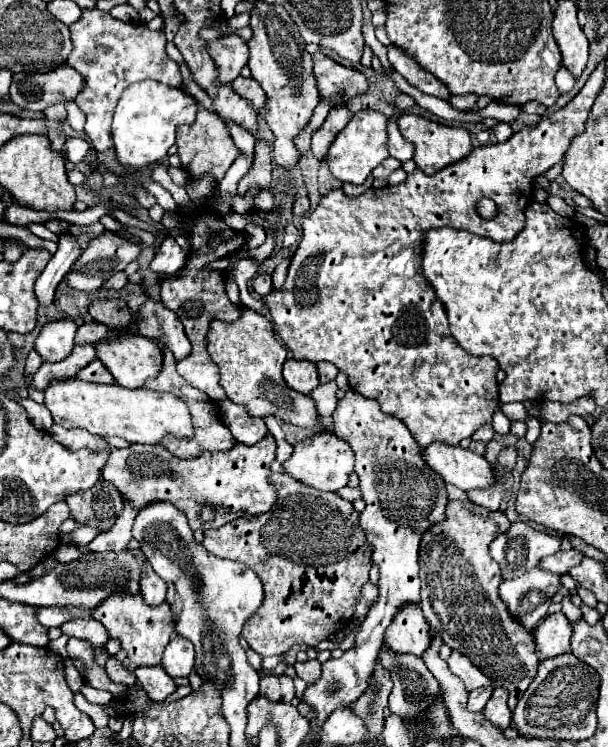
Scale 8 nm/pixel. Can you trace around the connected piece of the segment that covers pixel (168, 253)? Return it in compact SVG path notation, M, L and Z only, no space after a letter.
M165 236L153 262L151 262L151 270L155 272L175 272L181 266L185 266L187 262L187 254L179 248L179 244L175 242L175 238Z

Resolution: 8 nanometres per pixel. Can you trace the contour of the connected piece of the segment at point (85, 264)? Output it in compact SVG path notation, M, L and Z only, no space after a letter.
M107 230L91 240L87 250L79 256L79 260L67 274L67 282L75 290L97 290L105 280L109 280L111 274L137 260L139 252L139 242Z

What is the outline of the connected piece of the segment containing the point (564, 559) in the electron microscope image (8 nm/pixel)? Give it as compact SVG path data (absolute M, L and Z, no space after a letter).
M567 550L567 552L557 552L557 554L549 556L549 558L543 558L543 560L539 562L539 566L541 566L543 570L551 572L551 574L561 576L561 574L569 572L569 568L577 566L577 562L581 562L581 558L583 558L581 552Z

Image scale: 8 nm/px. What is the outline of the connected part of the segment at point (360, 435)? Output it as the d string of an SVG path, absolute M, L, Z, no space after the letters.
M347 390L347 394L337 402L333 420L333 432L349 442L355 452L359 490L363 492L363 500L367 504L359 516L359 522L367 544L371 546L371 558L381 570L381 578L379 600L369 610L365 622L359 626L359 632L355 634L355 646L349 648L339 660L329 658L323 664L321 678L307 686L303 694L305 702L311 704L317 712L317 726L325 722L335 706L349 706L367 690L385 630L403 606L421 602L417 564L419 540L433 522L439 522L445 516L443 512L449 502L445 482L421 462L421 446L417 446L413 436L409 436L409 430L403 422L393 416L385 416L379 410L377 400L365 398L355 390Z

